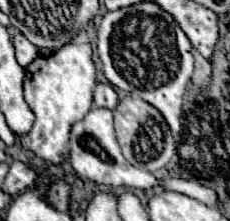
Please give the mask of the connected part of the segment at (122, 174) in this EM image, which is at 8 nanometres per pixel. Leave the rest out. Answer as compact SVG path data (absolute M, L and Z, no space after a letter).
M91 108L83 120L71 126L69 148L71 148L69 162L79 178L91 180L95 184L105 184L105 186L129 186L141 190L149 190L157 184L157 178L151 172L139 170L123 158L113 132L113 112L107 108Z

